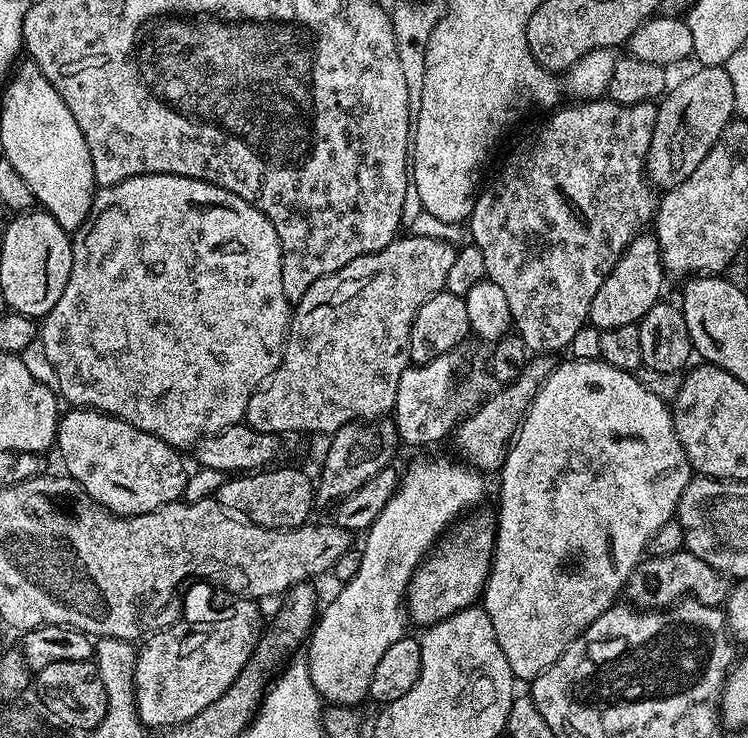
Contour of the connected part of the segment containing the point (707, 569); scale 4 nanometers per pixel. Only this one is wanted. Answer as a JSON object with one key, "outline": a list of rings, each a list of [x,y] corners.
{"outline":[[[688,549],[674,554],[645,557],[632,571],[626,585],[626,594],[637,607],[644,610],[663,610],[685,596],[695,598],[703,605],[721,607],[731,592],[731,581],[706,564]]]}

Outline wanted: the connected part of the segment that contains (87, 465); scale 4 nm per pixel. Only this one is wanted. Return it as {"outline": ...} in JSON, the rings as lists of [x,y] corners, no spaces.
{"outline":[[[76,408],[59,417],[56,425],[55,447],[60,448],[60,456],[64,459],[63,471],[77,480],[84,488],[84,493],[100,507],[111,512],[113,516],[137,516],[150,510],[158,510],[167,504],[175,504],[183,497],[184,484],[189,473],[184,472],[184,464],[180,461],[181,453],[162,442],[157,436],[138,430],[124,420],[117,420],[103,412]]]}

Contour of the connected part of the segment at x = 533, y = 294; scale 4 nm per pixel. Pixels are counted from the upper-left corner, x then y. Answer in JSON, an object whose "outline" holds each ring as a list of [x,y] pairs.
{"outline":[[[601,98],[569,103],[569,108],[560,106],[551,113],[552,116],[525,144],[520,144],[504,160],[504,169],[496,176],[496,181],[488,189],[481,191],[476,197],[476,204],[472,208],[470,225],[472,224],[471,243],[480,248],[485,258],[487,279],[492,280],[506,294],[509,302],[512,324],[515,335],[522,338],[522,342],[532,354],[563,353],[568,347],[570,338],[578,334],[588,323],[590,302],[594,302],[594,294],[598,294],[598,286],[606,282],[610,270],[620,261],[620,257],[629,251],[632,239],[643,230],[644,224],[651,225],[656,215],[658,192],[646,179],[646,165],[652,127],[656,121],[655,103],[646,104],[615,104],[613,100]]]}

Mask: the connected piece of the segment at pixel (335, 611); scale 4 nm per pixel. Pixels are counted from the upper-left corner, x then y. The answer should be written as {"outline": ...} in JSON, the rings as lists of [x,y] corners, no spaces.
{"outline":[[[440,456],[437,460],[416,460],[408,468],[408,473],[399,477],[396,489],[392,497],[386,502],[386,506],[382,506],[382,510],[378,514],[378,518],[374,518],[374,522],[363,533],[364,548],[359,549],[360,561],[358,562],[358,574],[354,574],[354,578],[343,581],[339,585],[340,593],[329,602],[328,605],[323,605],[322,611],[319,613],[318,619],[306,641],[306,659],[308,661],[308,673],[310,674],[310,682],[314,682],[314,686],[318,690],[321,701],[327,702],[329,705],[334,704],[350,704],[353,706],[363,705],[363,700],[366,700],[368,691],[370,690],[370,678],[374,675],[374,666],[378,666],[378,662],[382,659],[382,654],[386,654],[386,650],[390,650],[390,646],[394,646],[394,642],[398,642],[406,634],[404,628],[404,620],[406,624],[406,593],[408,590],[408,583],[412,581],[412,575],[421,560],[437,547],[440,535],[455,522],[459,521],[467,508],[475,509],[480,499],[484,496],[484,480],[485,477],[481,475],[477,469],[469,466],[467,463],[461,462],[459,459],[447,460],[446,457]]]}

